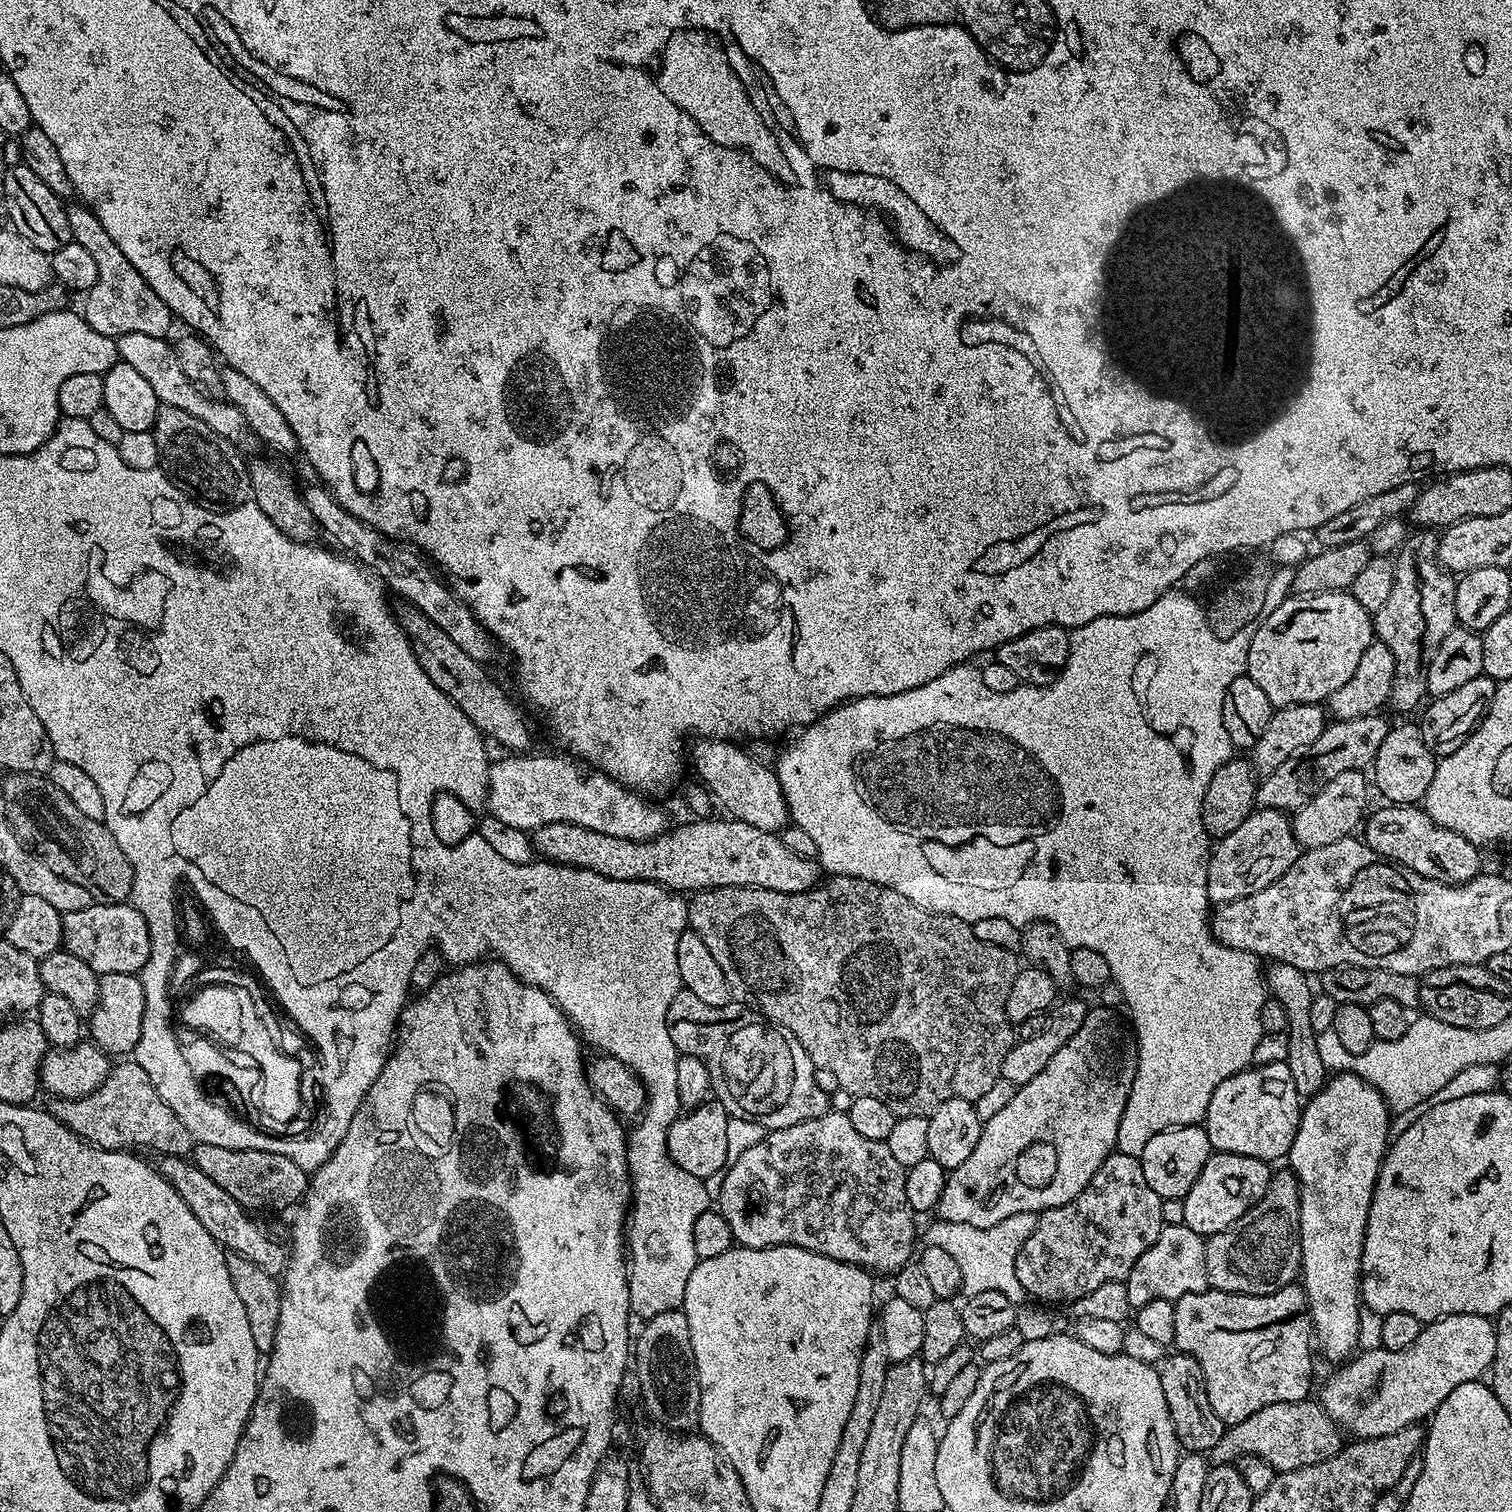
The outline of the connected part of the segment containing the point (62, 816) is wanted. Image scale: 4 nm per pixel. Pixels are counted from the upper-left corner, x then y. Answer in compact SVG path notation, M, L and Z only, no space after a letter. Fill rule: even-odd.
M14 772L5 777L8 801L2 804L2 810L8 815L16 835L30 842L31 851L46 862L54 874L78 882L78 886L86 886L93 898L104 902L124 902L131 897L134 870L103 820L86 818L47 775Z

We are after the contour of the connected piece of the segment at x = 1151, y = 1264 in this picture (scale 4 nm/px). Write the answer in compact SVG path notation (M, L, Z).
M1165 1224L1158 1234L1158 1242L1134 1262L1134 1270L1130 1270L1127 1278L1128 1293L1133 1309L1146 1306L1146 1302L1155 1300L1175 1301L1182 1294L1209 1291L1206 1262L1204 1261L1205 1237L1182 1224Z

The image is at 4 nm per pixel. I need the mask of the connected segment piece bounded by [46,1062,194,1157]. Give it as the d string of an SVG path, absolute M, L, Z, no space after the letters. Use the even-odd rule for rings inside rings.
M135 1062L117 1064L120 1065L117 1068L115 1065L109 1071L104 1085L98 1090L77 1100L49 1099L49 1104L46 1104L47 1111L74 1134L78 1134L83 1140L95 1144L98 1148L124 1150L132 1146L128 1144L134 1144L138 1150L153 1148L154 1151L160 1152L161 1157L187 1157L194 1145L190 1130L186 1130L186 1126L182 1126L182 1122L178 1119L178 1114L174 1114L174 1110L170 1110L170 1106L162 1102L146 1070L142 1070L142 1066L138 1066Z

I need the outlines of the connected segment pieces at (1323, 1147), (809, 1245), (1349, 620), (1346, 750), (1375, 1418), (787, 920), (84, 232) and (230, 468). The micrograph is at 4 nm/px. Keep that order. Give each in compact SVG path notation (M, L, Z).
M1337 1072L1324 1085L1324 1089L1318 1095L1311 1097L1303 1105L1300 1113L1300 1125L1296 1131L1296 1137L1292 1143L1292 1148L1287 1154L1287 1163L1290 1162L1290 1171L1295 1174L1296 1180L1300 1183L1300 1272L1302 1273L1302 1287L1308 1299L1308 1312L1312 1315L1312 1326L1315 1339L1318 1341L1318 1348L1324 1351L1324 1356L1328 1360L1344 1362L1357 1351L1356 1339L1358 1338L1358 1318L1362 1311L1362 1301L1360 1298L1360 1263L1362 1262L1362 1246L1364 1245L1364 1235L1368 1225L1368 1215L1370 1214L1370 1202L1374 1194L1376 1179L1380 1173L1380 1163L1384 1160L1384 1154L1388 1150L1390 1143L1390 1109L1384 1096L1370 1082L1356 1076L1352 1072Z
M829 1111L825 1116L819 1116L813 1120L807 1120L806 1122L798 1122L794 1126L789 1128L778 1128L769 1131L768 1136L764 1140L758 1142L756 1146L751 1146L750 1150L746 1150L740 1157L733 1159L731 1163L727 1165L726 1171L723 1173L721 1184L721 1196L718 1201L718 1210L726 1218L726 1222L730 1222L730 1230L732 1231L732 1239L741 1248L773 1248L774 1246L794 1246L795 1248L801 1248L802 1250L810 1250L814 1254L822 1254L826 1258L834 1258L838 1262L846 1262L847 1264L853 1264L859 1268L868 1269L869 1273L877 1274L876 1272L888 1272L888 1274L894 1274L903 1264L909 1263L914 1256L914 1248L912 1252L912 1243L918 1240L918 1228L916 1232L916 1224L914 1219L914 1213L910 1202L906 1202L906 1178L904 1177L905 1168L896 1161L894 1154L890 1154L890 1146L883 1140L871 1140L864 1137L862 1134L858 1134L858 1130L854 1130L854 1126L850 1122L850 1118L843 1112Z
M1351 591L1289 597L1256 624L1248 651L1246 675L1258 682L1276 708L1327 701L1334 690L1346 686L1362 654L1374 643L1373 613L1358 606Z
M1373 714L1329 723L1314 742L1286 758L1286 762L1282 762L1278 770L1267 773L1257 783L1255 803L1262 808L1295 814L1302 806L1306 806L1306 802L1310 802L1310 798L1317 796L1330 781L1338 778L1338 774L1346 770L1359 772L1367 769L1376 759L1378 746L1382 746L1390 727L1389 721L1384 721L1382 717L1383 715Z
M1444 1316L1425 1323L1406 1350L1378 1347L1341 1363L1325 1382L1318 1403L1345 1433L1373 1440L1427 1421L1454 1386L1481 1379L1491 1369L1495 1356L1496 1329L1489 1317Z
M832 876L825 879L822 886L808 892L779 892L765 888L705 888L687 901L688 923L691 931L697 932L706 942L714 962L722 966L726 982L732 988L733 997L739 1003L755 1008L765 1020L785 1028L806 1050L817 1068L830 1070L838 1077L838 1086L853 1096L879 1098L886 1102L890 1110L901 1116L931 1116L942 1102L950 1098L976 1101L1000 1079L1002 1058L1012 1049L1014 1026L1006 1014L1006 994L1014 986L1014 978L1022 967L1017 953L1002 950L1002 946L990 946L979 938L974 938L972 925L966 920L953 916L943 916L937 912L927 912L922 906L910 902L898 890L875 884L853 876Z
M80 202L75 203L67 205L70 234L75 244L85 248L93 256L94 263L98 265L98 282L94 282L94 286L86 294L85 300L88 301L85 302L84 308L82 307L84 321L94 326L98 334L106 334L113 338L122 334L151 334L153 338L167 337L172 324L174 325L174 317L166 302L162 302L162 298L158 298L158 294L150 290L146 278L142 278L142 274L138 274L138 270L130 266L130 258L126 258L122 250L118 250L114 238L106 234L102 222L98 222L91 208Z
M161 404L151 433L158 442L160 468L195 504L213 510L227 510L249 503L252 494L249 461L240 457L236 449L239 447L233 441L210 430L202 418L194 418L194 414L178 410L178 406Z

